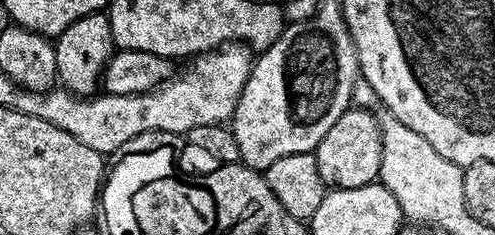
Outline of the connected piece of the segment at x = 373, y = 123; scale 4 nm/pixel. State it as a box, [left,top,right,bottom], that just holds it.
[313,108,382,188]

